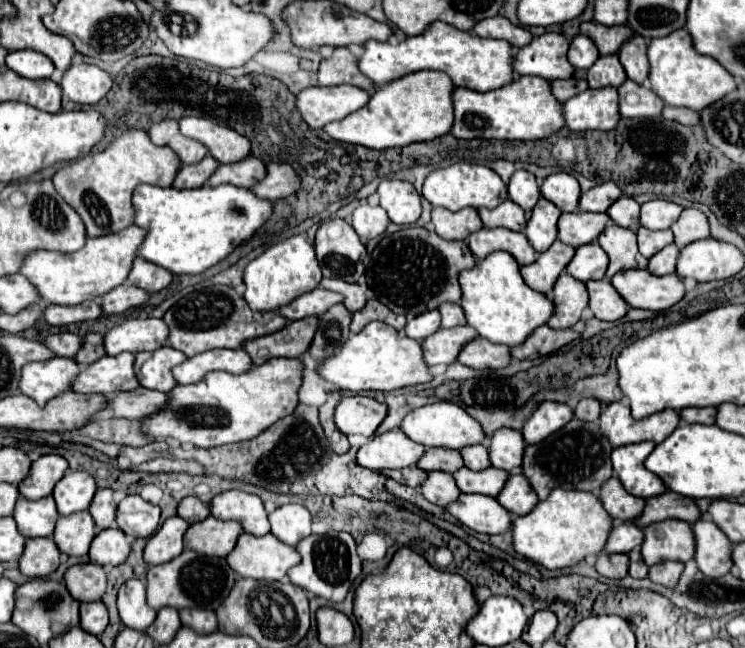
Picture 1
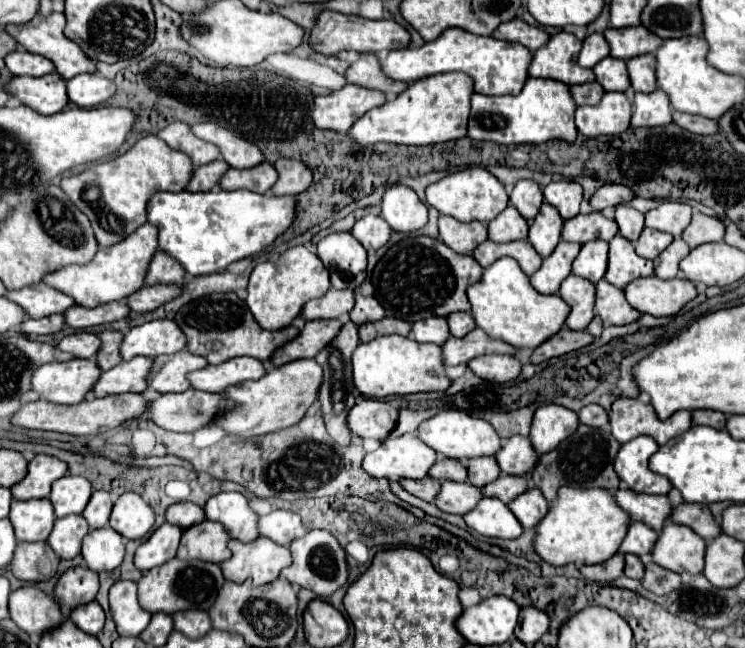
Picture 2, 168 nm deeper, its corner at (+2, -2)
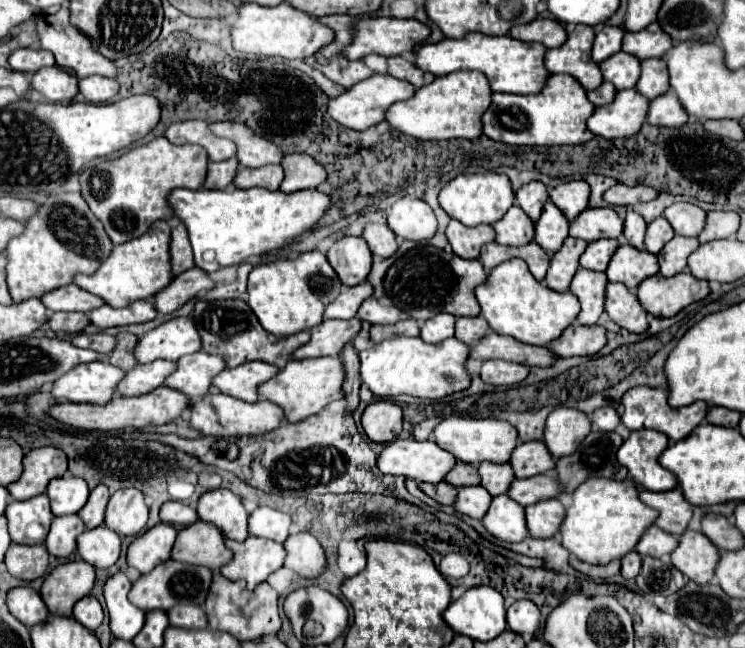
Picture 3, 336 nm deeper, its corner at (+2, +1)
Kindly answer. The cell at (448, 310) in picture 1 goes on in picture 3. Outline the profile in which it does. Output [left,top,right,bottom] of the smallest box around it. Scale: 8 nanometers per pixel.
[455,316,491,346]

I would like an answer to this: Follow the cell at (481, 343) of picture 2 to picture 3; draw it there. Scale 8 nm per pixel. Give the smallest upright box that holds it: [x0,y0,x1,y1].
[471,332,559,368]

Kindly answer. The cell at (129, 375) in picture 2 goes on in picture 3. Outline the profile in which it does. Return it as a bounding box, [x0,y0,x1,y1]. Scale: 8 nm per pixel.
[119,360,177,396]

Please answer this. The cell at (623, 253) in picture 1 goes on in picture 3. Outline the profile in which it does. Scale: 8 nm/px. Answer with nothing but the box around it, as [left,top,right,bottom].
[607,244,659,288]

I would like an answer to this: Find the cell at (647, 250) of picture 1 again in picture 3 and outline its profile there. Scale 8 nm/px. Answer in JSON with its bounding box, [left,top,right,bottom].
[645,216,675,254]

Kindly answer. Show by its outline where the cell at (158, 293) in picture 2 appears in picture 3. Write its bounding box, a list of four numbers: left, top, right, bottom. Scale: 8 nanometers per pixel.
[153,266,215,314]

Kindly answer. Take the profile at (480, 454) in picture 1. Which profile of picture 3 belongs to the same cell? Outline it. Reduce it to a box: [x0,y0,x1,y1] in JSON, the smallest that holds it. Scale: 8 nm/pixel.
[479,462,515,496]

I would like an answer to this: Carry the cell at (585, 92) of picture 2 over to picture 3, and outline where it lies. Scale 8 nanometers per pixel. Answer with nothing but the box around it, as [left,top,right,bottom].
[587,82,617,106]

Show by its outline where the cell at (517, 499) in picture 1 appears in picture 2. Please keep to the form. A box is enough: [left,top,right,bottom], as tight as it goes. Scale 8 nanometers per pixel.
[507,487,549,529]

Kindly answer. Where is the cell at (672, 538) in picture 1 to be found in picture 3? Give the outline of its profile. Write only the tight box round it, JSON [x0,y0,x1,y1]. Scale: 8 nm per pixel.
[671,530,719,586]

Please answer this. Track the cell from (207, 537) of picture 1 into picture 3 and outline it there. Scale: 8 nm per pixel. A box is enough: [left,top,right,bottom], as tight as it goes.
[171,520,233,570]

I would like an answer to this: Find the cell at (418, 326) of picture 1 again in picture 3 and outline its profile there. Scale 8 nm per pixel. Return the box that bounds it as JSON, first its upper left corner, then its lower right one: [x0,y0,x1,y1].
[421,312,457,344]

